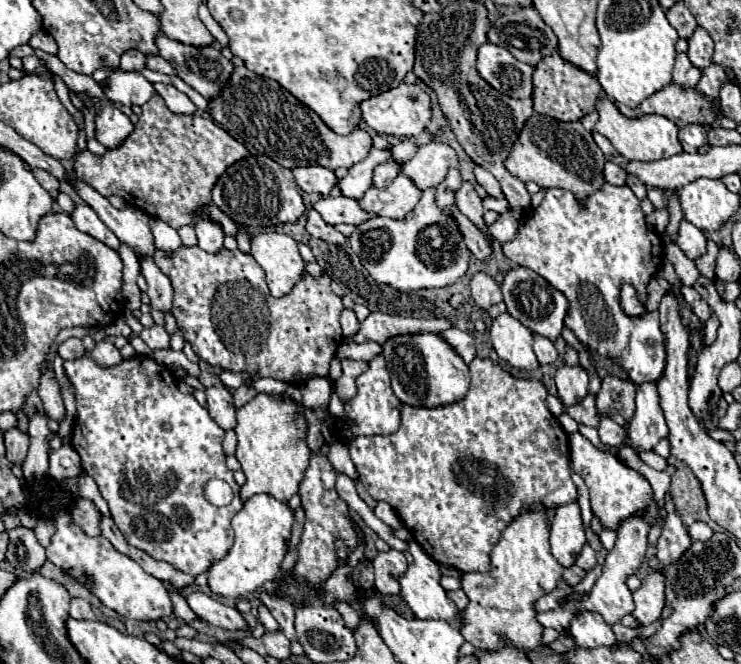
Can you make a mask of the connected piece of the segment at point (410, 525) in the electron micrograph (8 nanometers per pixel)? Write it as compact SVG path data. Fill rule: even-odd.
M474 358L470 362L470 374L472 374L472 384L468 394L454 402L454 404L446 404L446 406L436 406L436 408L422 408L422 406L410 406L410 404L402 404L400 406L400 428L394 434L386 434L386 436L356 436L350 444L350 458L358 470L360 482L366 486L366 490L370 492L370 496L374 500L384 500L388 502L398 516L402 518L404 526L410 530L410 534L414 536L414 540L422 546L422 550L432 556L436 562L440 562L442 566L448 568L456 568L462 572L488 572L490 570L490 552L496 546L502 530L520 514L524 512L530 504L540 502L546 508L558 508L560 504L568 504L572 500L578 498L576 486L570 478L570 456L568 456L568 434L564 432L564 428L560 426L560 422L550 414L548 406L546 406L546 396L548 390L540 380L530 380L530 378L516 378L512 376L506 368L502 368L498 362L490 360L490 358ZM492 506L492 514L486 514L486 508Z

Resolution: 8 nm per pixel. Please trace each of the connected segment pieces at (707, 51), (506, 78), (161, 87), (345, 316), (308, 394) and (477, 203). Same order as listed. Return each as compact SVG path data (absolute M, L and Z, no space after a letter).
M696 28L692 38L688 40L688 58L692 60L692 64L700 70L704 70L710 62L712 62L712 54L714 54L714 42L710 38L710 34L704 28Z
M482 44L478 50L478 72L498 92L512 98L532 96L532 72L530 64L516 60L506 48L496 44Z
M154 84L154 90L164 98L166 106L174 112L174 114L194 114L196 106L192 104L192 100L182 94L180 90L176 90L172 84Z
M342 310L342 332L344 332L344 336L348 338L348 336L356 334L358 326L360 326L360 322L358 322L354 310Z
M310 376L302 386L302 404L310 410L328 408L332 396L332 382L326 376Z
M462 180L460 188L456 190L454 202L456 202L456 208L458 208L462 214L466 214L482 232L488 232L488 226L486 226L486 222L482 220L482 214L484 214L482 198L476 194L474 186L472 186L468 180Z

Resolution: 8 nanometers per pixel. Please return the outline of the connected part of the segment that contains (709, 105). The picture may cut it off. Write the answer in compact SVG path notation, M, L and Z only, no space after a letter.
M670 82L662 90L654 92L636 108L628 108L624 104L622 106L618 104L618 108L622 110L624 116L632 118L644 114L660 114L672 120L678 128L688 124L702 124L706 128L718 126L720 124L718 120L724 116L718 100L708 100L696 88L686 88L676 82Z

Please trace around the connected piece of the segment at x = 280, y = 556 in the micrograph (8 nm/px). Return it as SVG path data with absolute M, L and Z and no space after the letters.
M256 494L250 500L246 500L244 508L232 518L232 528L236 534L234 546L230 552L216 564L210 566L210 588L212 592L226 596L226 598L238 598L250 592L260 590L266 582L280 578L280 564L286 556L286 546L290 542L294 524L294 510L288 502L280 502L272 498L270 494Z

